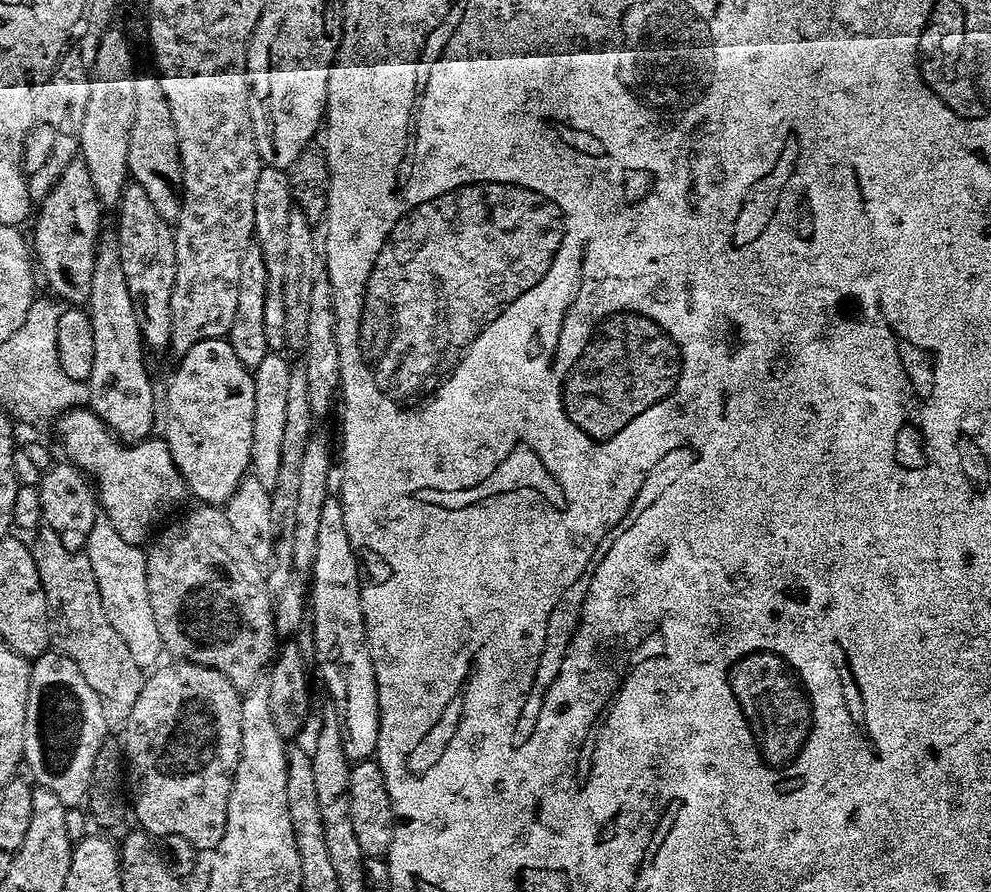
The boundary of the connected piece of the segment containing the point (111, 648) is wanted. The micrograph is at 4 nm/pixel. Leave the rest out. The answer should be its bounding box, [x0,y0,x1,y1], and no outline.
[30,526,146,729]

